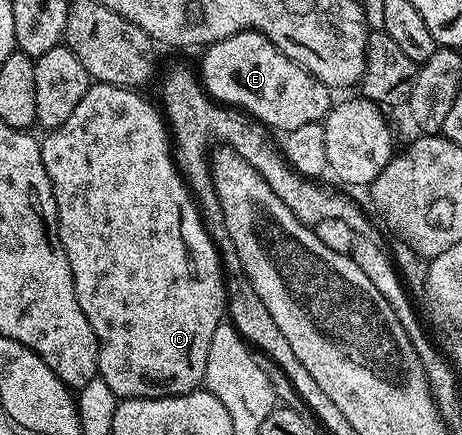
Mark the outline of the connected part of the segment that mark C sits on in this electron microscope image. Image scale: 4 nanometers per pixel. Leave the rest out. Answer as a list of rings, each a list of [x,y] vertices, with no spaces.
[[[93,82],[82,97],[82,101],[78,101],[74,113],[66,117],[61,127],[49,130],[45,134],[48,136],[43,136],[40,145],[42,161],[46,165],[46,173],[50,177],[50,185],[56,198],[60,240],[70,261],[78,305],[82,305],[82,313],[86,313],[100,346],[98,377],[106,381],[106,385],[110,385],[117,400],[161,399],[185,395],[197,390],[204,382],[206,357],[210,353],[210,341],[214,337],[214,329],[226,315],[226,276],[220,262],[220,252],[212,244],[212,238],[208,236],[204,222],[200,219],[196,201],[188,192],[184,178],[176,168],[174,148],[163,114],[157,108],[155,111],[140,94],[141,92],[136,89]]]

